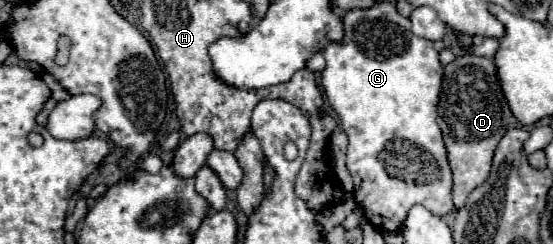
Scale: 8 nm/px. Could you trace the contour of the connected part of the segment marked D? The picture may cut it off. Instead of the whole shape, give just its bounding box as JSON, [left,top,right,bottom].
[438,53,512,209]

